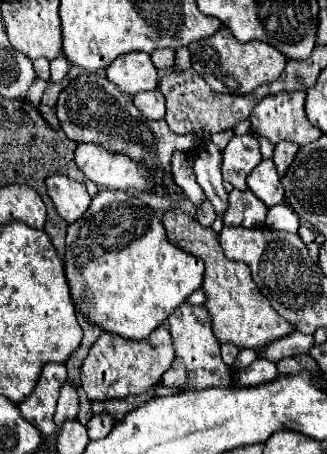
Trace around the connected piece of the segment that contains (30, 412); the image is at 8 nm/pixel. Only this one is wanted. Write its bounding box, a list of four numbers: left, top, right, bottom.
[18,362,66,438]

